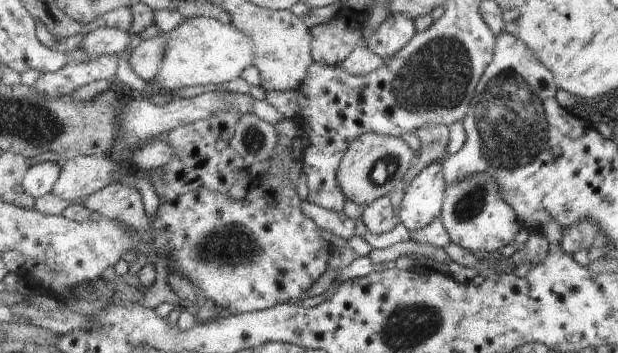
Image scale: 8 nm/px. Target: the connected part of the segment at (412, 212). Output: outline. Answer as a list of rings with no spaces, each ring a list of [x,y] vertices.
[[[437,162],[422,169],[411,181],[399,212],[409,232],[425,229],[435,219],[440,219],[447,188],[444,164]]]

